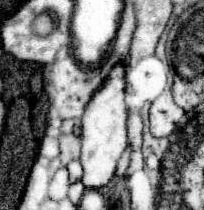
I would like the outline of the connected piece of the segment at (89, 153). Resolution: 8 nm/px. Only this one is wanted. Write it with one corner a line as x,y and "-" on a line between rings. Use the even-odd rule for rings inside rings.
117,64
103,86
95,92
93,100
87,104
83,114
83,148
81,148
81,166
83,166
83,186
99,190
111,182
117,160
127,148
127,112
125,112
125,70

